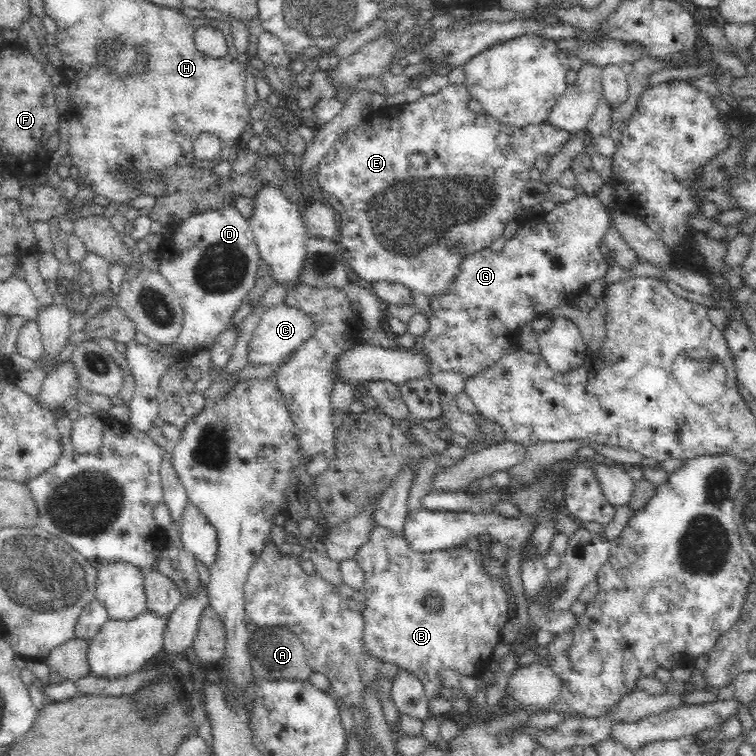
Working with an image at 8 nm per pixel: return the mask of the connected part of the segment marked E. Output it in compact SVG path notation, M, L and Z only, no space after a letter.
M450 83L440 89L440 92L436 92L436 94L423 94L415 102L377 108L370 115L365 116L358 126L341 134L336 139L336 142L332 144L331 149L327 150L326 154L323 154L322 160L314 170L314 185L317 191L324 196L324 202L337 212L337 218L339 219L337 235L339 252L342 254L344 261L347 262L352 276L357 280L364 280L364 282L369 282L371 285L375 283L390 283L392 285L400 283L418 294L424 294L427 298L440 298L440 296L450 293L450 290L453 290L454 282L457 282L456 277L461 274L463 261L480 253L485 248L489 248L493 240L502 236L508 222L519 220L518 214L521 210L520 194L522 194L526 181L530 179L528 174L534 167L537 156L550 157L558 154L570 138L582 138L585 142L585 149L589 152L596 146L597 136L594 136L588 129L570 132L554 127L552 123L547 121L529 124L522 128L510 126L500 121L500 119L488 115L486 112L476 114L476 112L470 110L466 105L470 99L471 96L466 83Z

